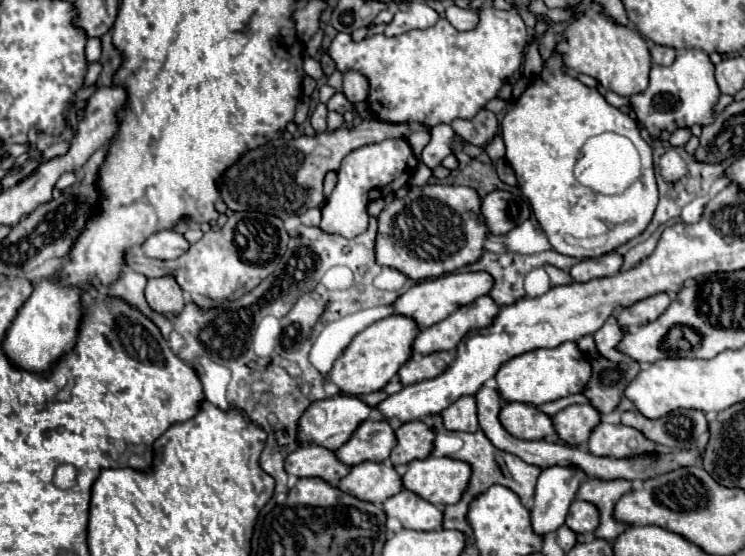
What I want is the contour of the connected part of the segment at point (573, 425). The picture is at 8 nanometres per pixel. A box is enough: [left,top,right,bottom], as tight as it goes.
[552,405,600,445]

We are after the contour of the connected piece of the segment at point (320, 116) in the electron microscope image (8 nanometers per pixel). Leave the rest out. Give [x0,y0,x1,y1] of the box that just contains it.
[310,103,328,133]

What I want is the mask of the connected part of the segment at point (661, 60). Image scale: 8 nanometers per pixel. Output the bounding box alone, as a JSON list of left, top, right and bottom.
[648,43,676,65]

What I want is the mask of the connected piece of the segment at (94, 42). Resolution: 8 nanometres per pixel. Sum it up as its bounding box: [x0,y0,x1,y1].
[85,38,102,63]

